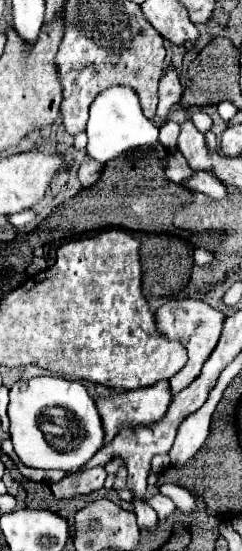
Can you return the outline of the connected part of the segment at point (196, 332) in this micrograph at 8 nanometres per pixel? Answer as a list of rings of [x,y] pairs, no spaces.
[[[172,298],[172,300],[168,300],[166,304],[160,306],[160,310],[156,312],[158,330],[164,332],[170,340],[180,342],[180,344],[186,348],[186,352],[188,352],[188,362],[186,362],[186,366],[184,366],[180,372],[176,372],[176,374],[168,380],[172,394],[178,394],[178,392],[184,390],[194,378],[200,376],[200,370],[202,370],[206,358],[212,354],[212,350],[214,350],[216,344],[218,344],[218,338],[220,338],[224,320],[226,320],[226,316],[224,316],[220,310],[208,306],[208,304],[202,302],[202,300],[194,300],[194,298]]]

